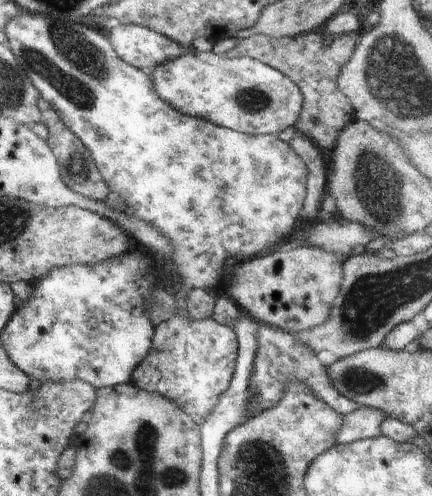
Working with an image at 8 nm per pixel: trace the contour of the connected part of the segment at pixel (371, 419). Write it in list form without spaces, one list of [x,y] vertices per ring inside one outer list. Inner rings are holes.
[[[358,407],[354,412],[342,415],[341,425],[335,430],[335,442],[346,444],[379,437],[382,435],[381,425],[387,418],[383,410]]]

